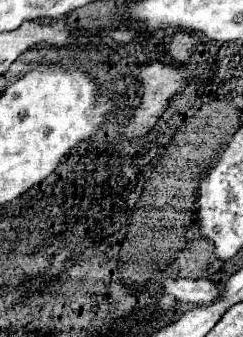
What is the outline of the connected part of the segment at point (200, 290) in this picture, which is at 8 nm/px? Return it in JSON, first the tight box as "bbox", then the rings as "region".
{"bbox":[163,279,217,305],"region":[[[171,279],[163,283],[165,291],[177,297],[181,303],[193,303],[193,305],[207,305],[217,299],[217,287],[213,281],[207,279]]]}

